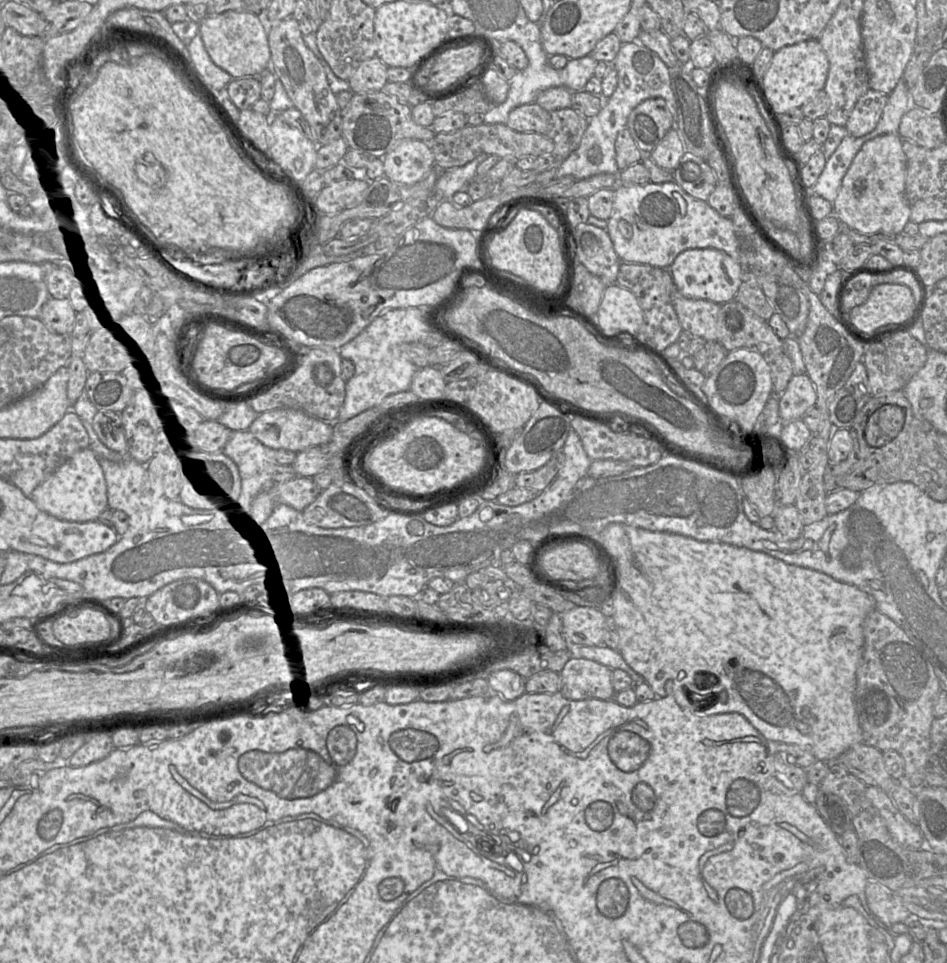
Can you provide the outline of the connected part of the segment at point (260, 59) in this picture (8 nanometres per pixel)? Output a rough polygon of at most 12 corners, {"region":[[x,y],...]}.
{"region":[[229,10],[199,23],[232,79],[270,69],[262,14]]}

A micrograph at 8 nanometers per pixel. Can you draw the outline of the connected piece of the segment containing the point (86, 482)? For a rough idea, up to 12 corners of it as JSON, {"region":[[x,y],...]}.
{"region":[[90,448],[76,452],[30,499],[59,520],[96,521],[107,485]]}

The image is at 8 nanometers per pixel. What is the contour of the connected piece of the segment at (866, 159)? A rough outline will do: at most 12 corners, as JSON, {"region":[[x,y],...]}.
{"region":[[899,134],[863,144],[833,214],[863,234],[910,221]]}

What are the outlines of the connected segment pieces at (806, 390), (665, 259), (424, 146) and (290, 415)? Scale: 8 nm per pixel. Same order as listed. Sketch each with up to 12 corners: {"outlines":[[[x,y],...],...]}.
{"outlines":[[[793,374],[779,399],[783,426],[815,406],[809,376]],[[676,182],[617,185],[607,220],[621,262],[681,252],[742,264],[729,217]],[[404,139],[383,158],[384,176],[413,185],[434,165],[429,142]],[[295,408],[257,416],[248,429],[272,449],[328,443],[330,423]]]}

